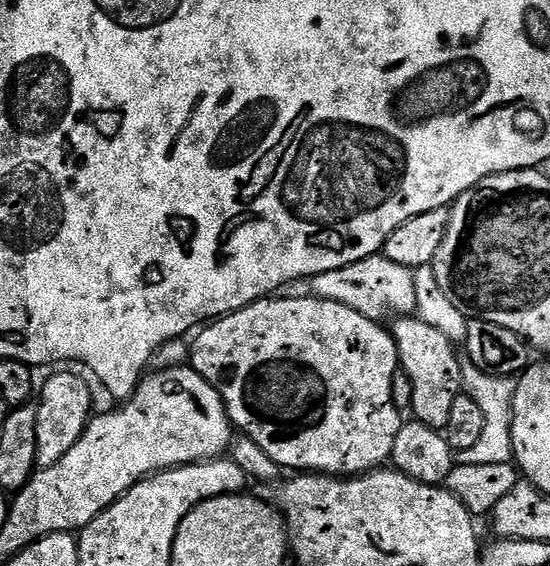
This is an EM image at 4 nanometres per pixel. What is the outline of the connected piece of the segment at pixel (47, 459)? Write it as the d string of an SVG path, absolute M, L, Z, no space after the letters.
M52 374L38 390L40 402L36 406L38 416L38 440L36 441L36 465L43 468L58 464L88 428L93 417L92 390L76 374Z

